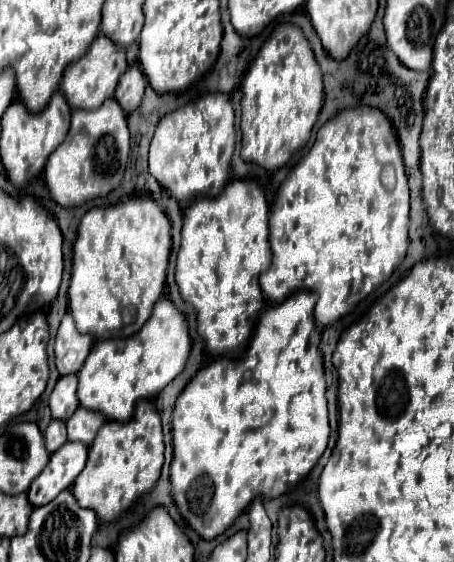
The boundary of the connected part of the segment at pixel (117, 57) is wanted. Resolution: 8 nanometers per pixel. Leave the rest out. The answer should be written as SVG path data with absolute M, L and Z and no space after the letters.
M98 35L94 39L94 43L90 45L88 53L82 59L78 59L76 63L66 67L66 73L60 83L60 91L72 109L94 109L94 107L100 107L106 99L110 99L114 95L118 79L126 69L128 69L126 51L118 49L108 37Z

